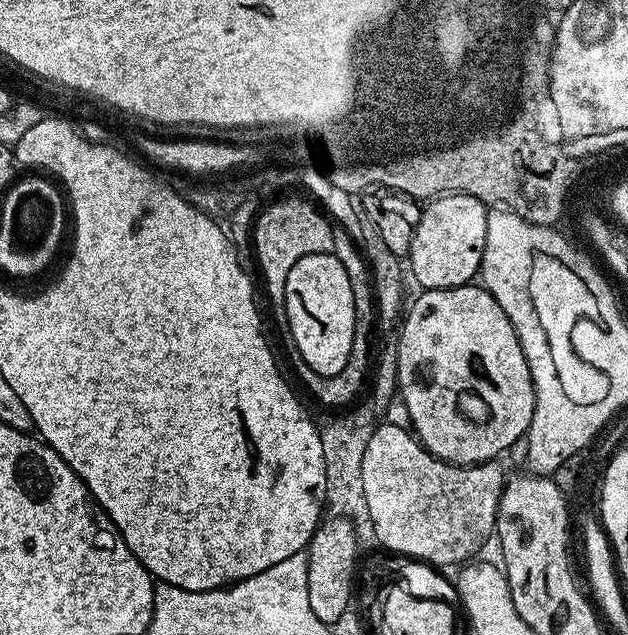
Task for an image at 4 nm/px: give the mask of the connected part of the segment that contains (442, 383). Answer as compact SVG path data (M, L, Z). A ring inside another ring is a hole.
M480 283L460 284L458 288L430 288L420 294L422 296L410 308L408 305L396 333L398 336L395 336L395 343L398 346L397 392L407 406L412 431L426 451L435 459L444 460L446 464L474 465L498 459L502 455L500 452L505 452L512 444L517 444L520 440L522 443L526 439L531 418L535 414L535 386L531 370L527 366L527 358L523 354L523 346L515 334L515 326L511 326L511 318L503 314L503 306L499 306L499 302L495 302L493 295Z

